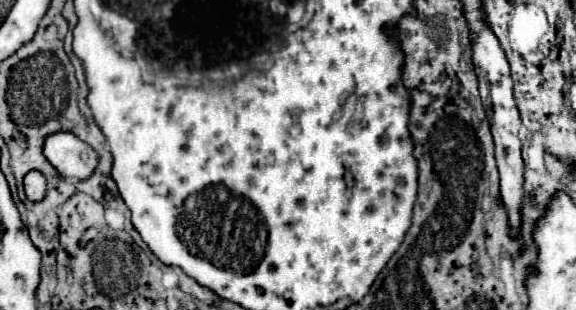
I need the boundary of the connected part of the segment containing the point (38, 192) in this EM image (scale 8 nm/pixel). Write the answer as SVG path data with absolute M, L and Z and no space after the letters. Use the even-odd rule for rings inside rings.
M35 170L29 172L25 176L23 184L25 184L25 194L27 194L29 200L33 200L33 202L43 200L43 196L45 196L45 178L43 178L41 172L35 172Z

